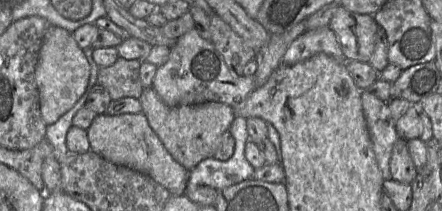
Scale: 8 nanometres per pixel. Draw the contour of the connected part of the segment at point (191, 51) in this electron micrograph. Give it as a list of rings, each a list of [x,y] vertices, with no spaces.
[[[195,28],[176,39],[168,61],[157,68],[152,88],[169,106],[220,102],[236,107],[256,88],[254,76],[237,76],[227,67],[211,41],[202,38]]]

